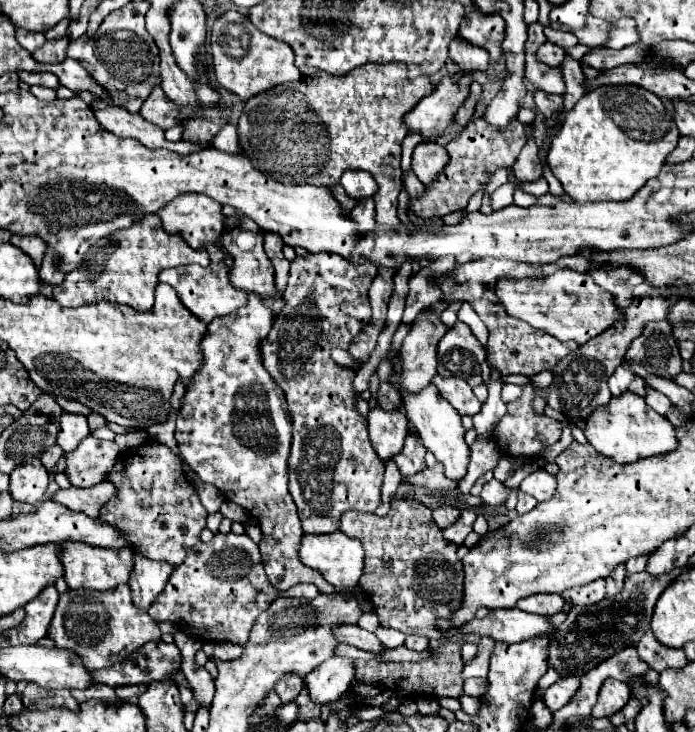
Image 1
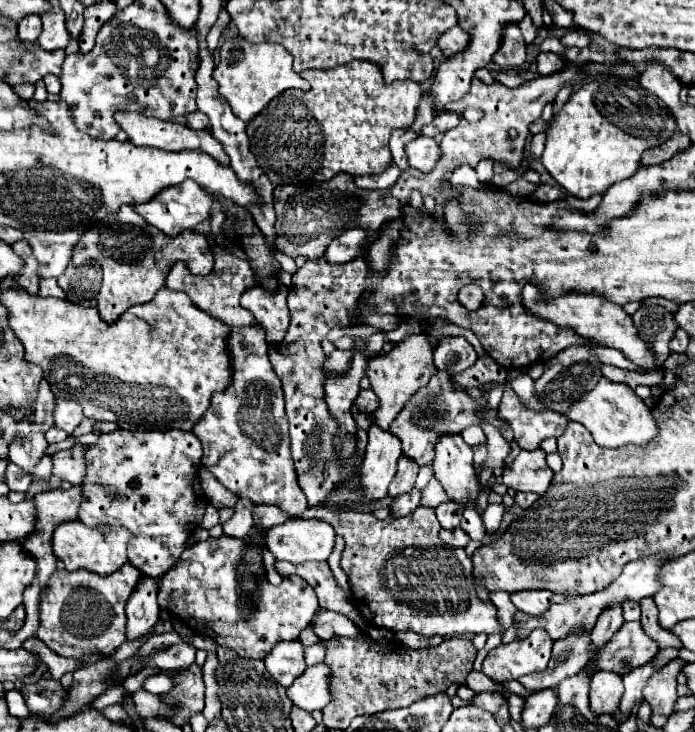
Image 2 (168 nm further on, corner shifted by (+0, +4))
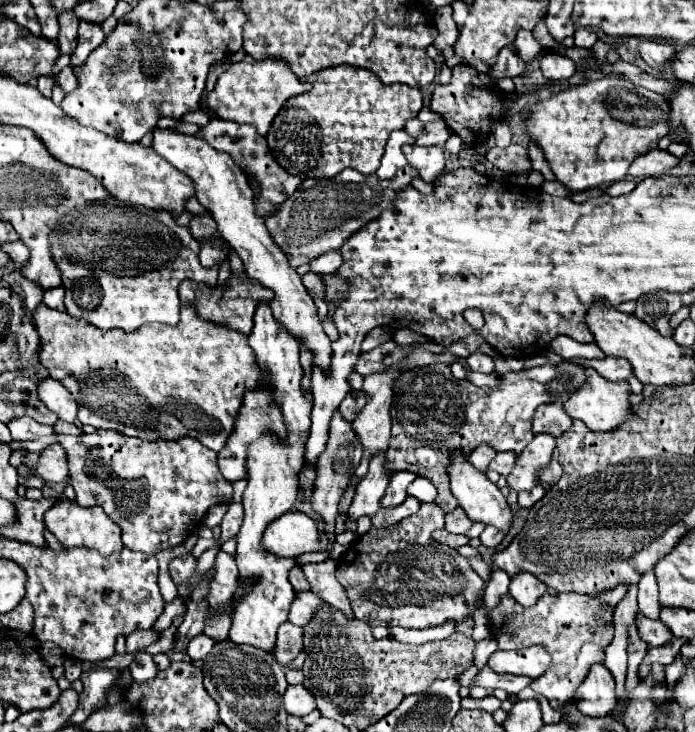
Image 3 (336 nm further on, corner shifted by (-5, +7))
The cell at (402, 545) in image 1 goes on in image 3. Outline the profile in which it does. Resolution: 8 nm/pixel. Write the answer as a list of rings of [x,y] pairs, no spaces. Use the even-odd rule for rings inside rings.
[[[423,503],[415,515],[409,515],[401,523],[391,525],[387,529],[371,527],[369,533],[357,537],[349,545],[347,557],[343,555],[339,559],[335,575],[339,583],[343,583],[353,615],[357,619],[363,619],[371,627],[399,625],[405,629],[427,629],[443,625],[447,619],[461,621],[471,613],[473,607],[477,607],[479,595],[485,589],[485,581],[471,569],[467,559],[461,557],[455,549],[443,547],[441,543],[435,543],[431,539],[431,531],[437,529],[437,521],[443,521],[443,511],[439,511],[439,505]]]

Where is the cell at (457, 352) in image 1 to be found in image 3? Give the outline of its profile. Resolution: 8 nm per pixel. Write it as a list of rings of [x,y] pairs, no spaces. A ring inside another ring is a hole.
[[[473,353],[469,359],[469,367],[473,369],[473,371],[479,371],[479,373],[487,373],[487,375],[491,375],[491,373],[495,373],[495,365],[493,365],[493,359],[491,357],[487,357],[487,355],[483,355],[483,353]]]

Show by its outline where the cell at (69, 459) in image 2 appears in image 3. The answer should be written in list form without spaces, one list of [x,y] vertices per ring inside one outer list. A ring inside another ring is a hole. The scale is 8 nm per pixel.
[[[59,443],[45,447],[39,455],[37,465],[33,467],[33,473],[47,483],[65,481],[69,477],[69,471],[67,471],[67,459],[63,447]]]

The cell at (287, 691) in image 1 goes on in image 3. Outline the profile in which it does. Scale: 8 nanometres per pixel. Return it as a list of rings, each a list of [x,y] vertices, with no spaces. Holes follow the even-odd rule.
[[[283,623],[277,629],[277,649],[275,649],[275,659],[281,665],[289,665],[301,651],[303,647],[303,631],[295,627],[293,623]]]

